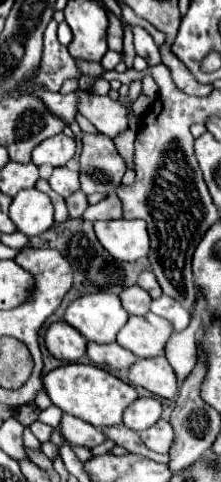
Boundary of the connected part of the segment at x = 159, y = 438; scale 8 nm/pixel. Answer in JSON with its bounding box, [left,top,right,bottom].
[139,420,173,454]

